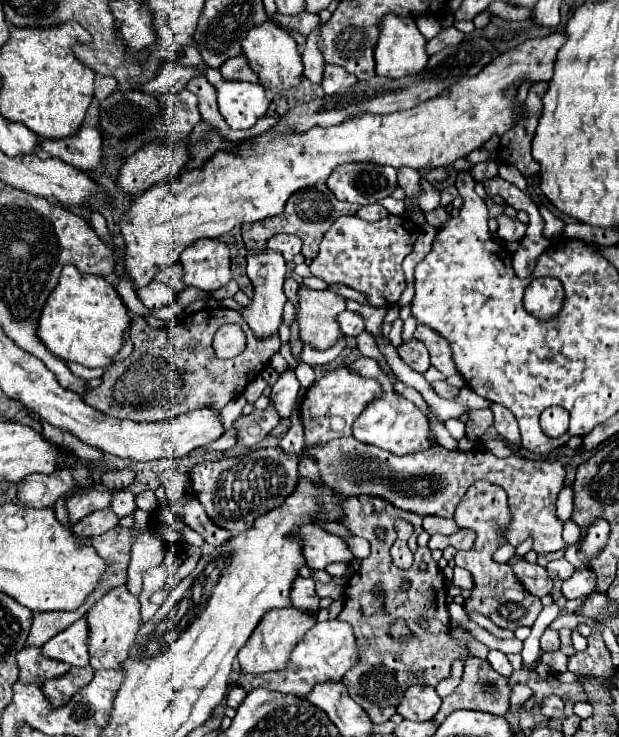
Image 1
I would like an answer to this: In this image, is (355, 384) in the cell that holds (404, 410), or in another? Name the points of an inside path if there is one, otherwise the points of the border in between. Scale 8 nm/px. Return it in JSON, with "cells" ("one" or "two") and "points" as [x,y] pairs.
{"cells":"two","points":[[349,366],[356,373],[361,373],[367,378],[377,379],[383,384],[383,397],[376,399],[358,417]]}

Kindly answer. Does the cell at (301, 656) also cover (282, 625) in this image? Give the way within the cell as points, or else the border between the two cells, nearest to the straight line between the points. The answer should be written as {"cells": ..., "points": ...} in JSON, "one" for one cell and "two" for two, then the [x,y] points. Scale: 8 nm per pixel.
{"cells":"two","points":[[241,673],[249,676],[265,676],[271,672],[284,672],[292,656],[292,651],[300,642],[300,639],[317,623]]}

